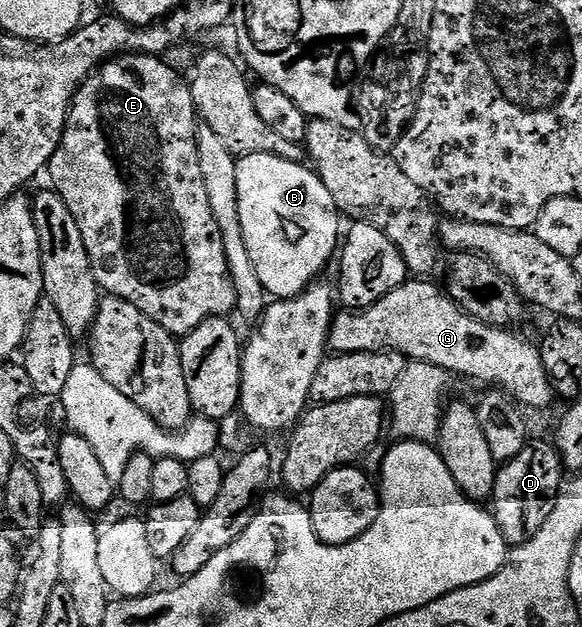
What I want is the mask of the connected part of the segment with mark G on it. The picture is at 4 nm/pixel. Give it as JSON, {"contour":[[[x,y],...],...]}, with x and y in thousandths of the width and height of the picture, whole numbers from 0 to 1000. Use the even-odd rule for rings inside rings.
{"contour":[[[703,445],[692,455],[670,464],[649,483],[622,496],[584,496],[570,507],[564,530],[564,552],[572,565],[579,563],[687,563],[703,577],[735,576],[746,585],[768,589],[785,601],[806,601],[811,608],[835,608],[887,635],[895,648],[935,652],[952,640],[948,612],[931,585],[928,558],[912,550],[900,537],[892,537],[878,523],[857,525],[821,509],[806,506],[777,482],[761,459],[747,455],[742,445]]]}

